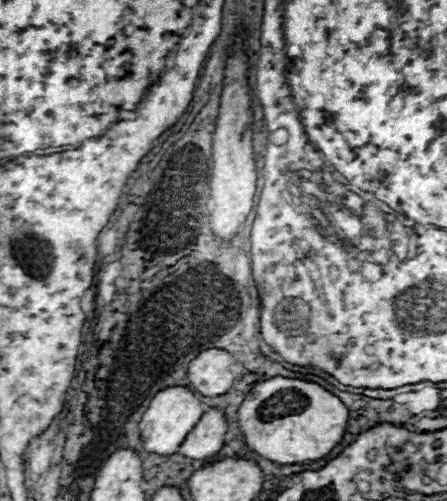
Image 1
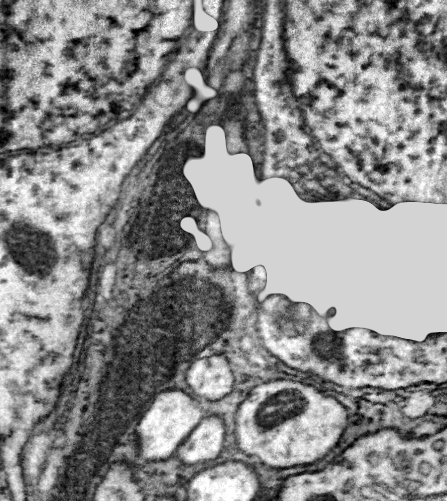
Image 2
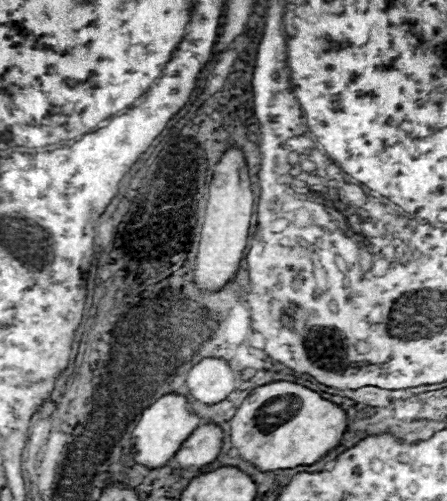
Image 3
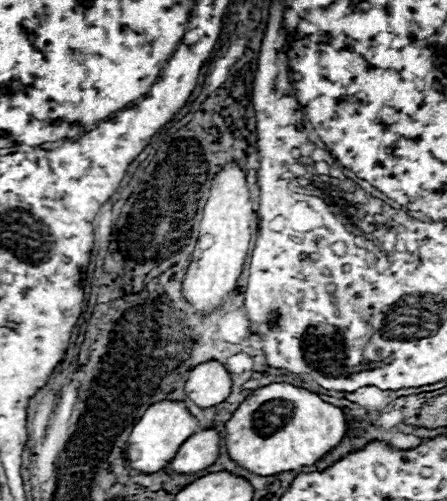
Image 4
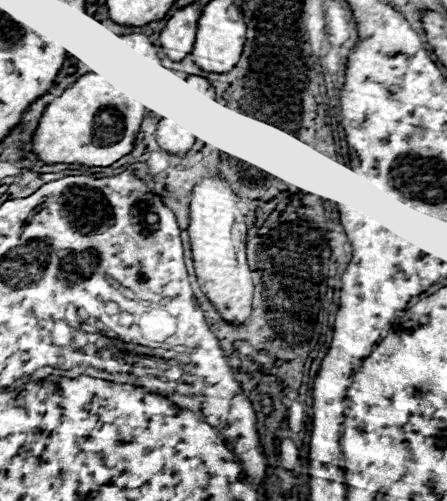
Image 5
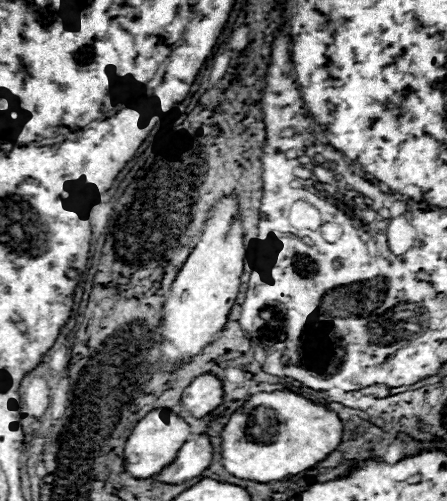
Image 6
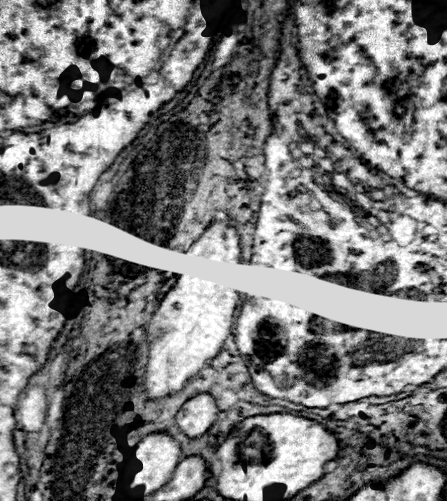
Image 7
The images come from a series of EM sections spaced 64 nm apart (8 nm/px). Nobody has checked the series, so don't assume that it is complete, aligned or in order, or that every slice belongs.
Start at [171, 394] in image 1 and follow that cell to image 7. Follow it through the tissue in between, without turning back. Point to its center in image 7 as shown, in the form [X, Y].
[154, 460]

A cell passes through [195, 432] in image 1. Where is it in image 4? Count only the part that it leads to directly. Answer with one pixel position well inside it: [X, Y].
[201, 451]

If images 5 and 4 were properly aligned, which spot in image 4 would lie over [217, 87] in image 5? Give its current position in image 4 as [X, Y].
[179, 392]

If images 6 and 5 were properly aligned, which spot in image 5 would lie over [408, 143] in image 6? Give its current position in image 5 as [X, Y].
[90, 433]

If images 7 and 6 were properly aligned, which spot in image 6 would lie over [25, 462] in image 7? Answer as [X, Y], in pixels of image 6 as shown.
[27, 440]

